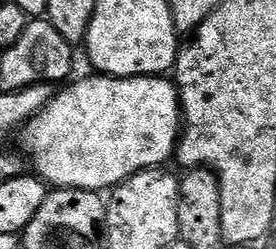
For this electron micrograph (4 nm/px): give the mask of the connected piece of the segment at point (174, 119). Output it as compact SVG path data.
M93 75L86 77L83 81L77 79L71 80L59 94L58 92L51 98L51 102L29 121L22 126L17 134L17 148L23 154L27 155L28 165L37 176L46 182L47 186L57 187L59 189L92 189L95 191L110 191L114 186L121 185L122 182L129 179L145 169L157 169L167 164L166 160L175 156L178 147L178 138L182 128L182 107L178 103L178 87L173 80L165 76L156 77L107 77L105 75Z

